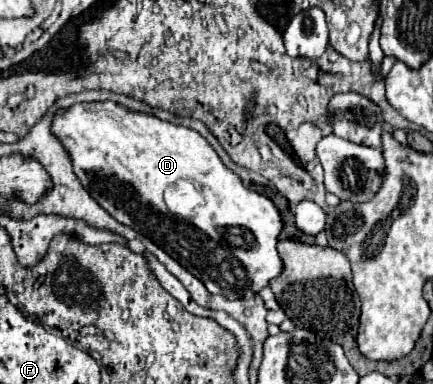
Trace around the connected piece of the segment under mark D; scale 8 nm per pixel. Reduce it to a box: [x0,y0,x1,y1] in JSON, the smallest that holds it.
[52,101,284,299]

